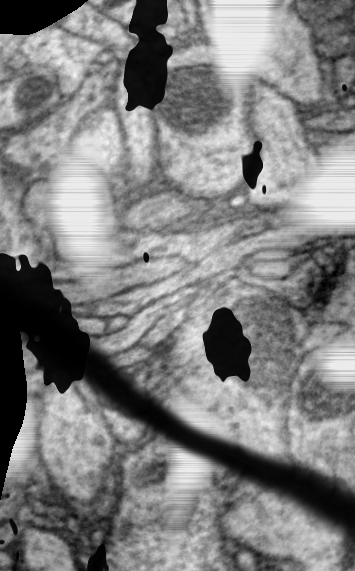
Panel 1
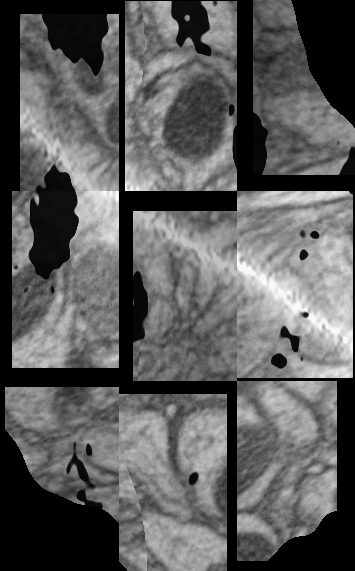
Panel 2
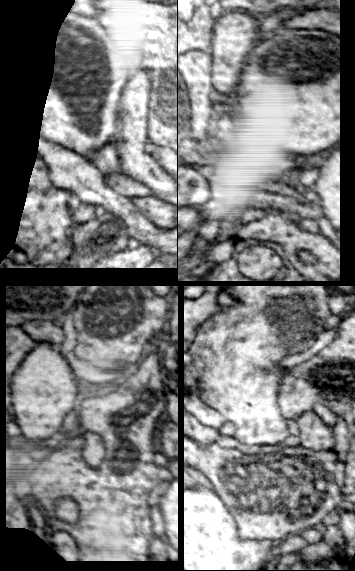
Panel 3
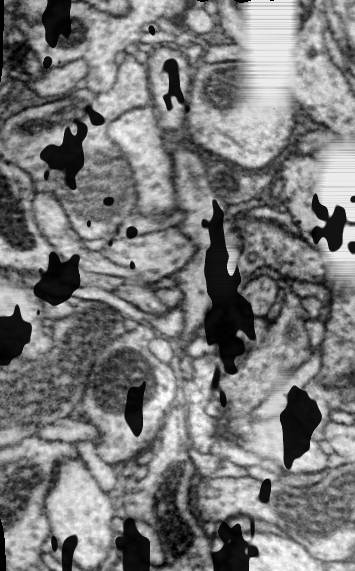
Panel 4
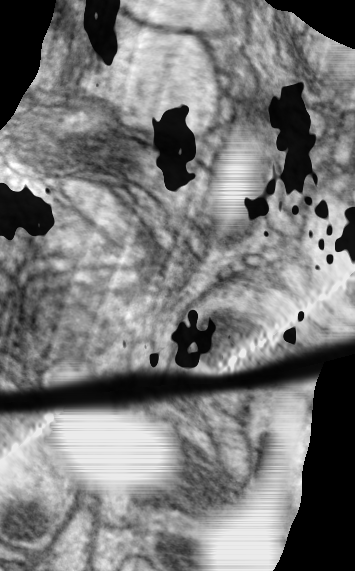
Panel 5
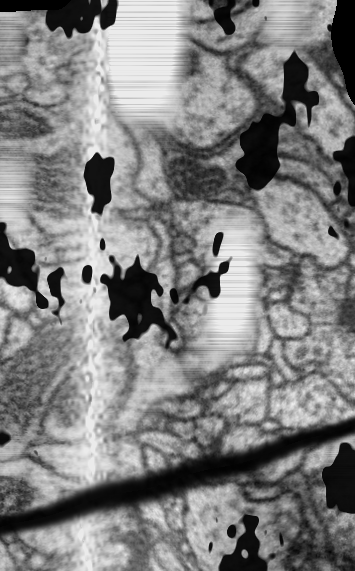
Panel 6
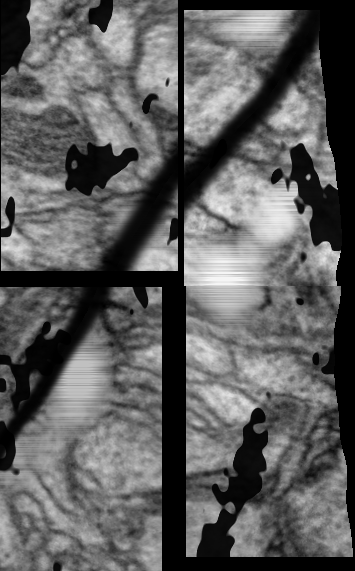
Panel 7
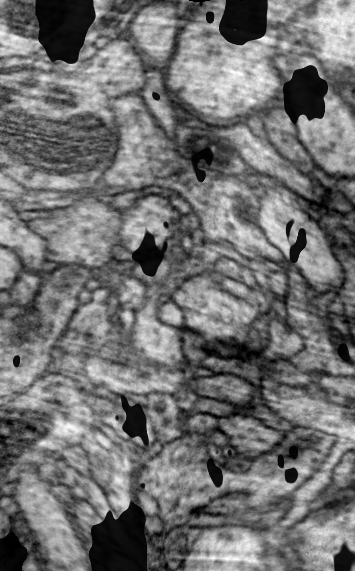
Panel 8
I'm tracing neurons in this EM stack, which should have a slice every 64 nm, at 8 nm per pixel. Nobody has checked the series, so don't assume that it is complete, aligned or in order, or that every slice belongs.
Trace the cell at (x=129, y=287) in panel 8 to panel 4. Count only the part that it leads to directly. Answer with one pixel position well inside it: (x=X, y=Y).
(x=144, y=298)

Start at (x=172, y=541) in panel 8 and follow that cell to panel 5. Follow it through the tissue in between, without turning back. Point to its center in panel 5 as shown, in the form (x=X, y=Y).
(x=226, y=111)

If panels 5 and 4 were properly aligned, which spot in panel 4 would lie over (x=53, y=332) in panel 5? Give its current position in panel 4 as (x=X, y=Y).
(x=277, y=335)

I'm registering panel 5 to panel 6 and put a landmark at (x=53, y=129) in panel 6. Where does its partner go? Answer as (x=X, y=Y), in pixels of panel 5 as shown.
(x=154, y=533)

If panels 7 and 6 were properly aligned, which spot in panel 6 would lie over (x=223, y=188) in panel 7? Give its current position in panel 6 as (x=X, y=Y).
(x=288, y=221)

